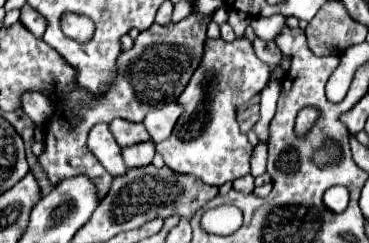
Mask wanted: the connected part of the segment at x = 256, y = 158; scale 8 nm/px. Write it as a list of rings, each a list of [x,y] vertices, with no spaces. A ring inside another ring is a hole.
[[[258,142],[252,151],[252,176],[258,176],[266,172],[268,160],[268,148],[266,144]]]

